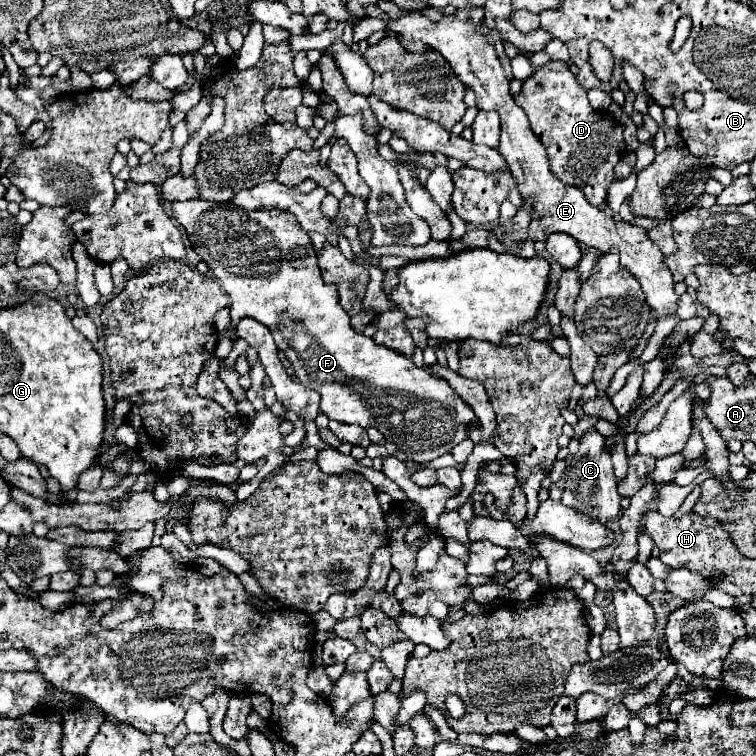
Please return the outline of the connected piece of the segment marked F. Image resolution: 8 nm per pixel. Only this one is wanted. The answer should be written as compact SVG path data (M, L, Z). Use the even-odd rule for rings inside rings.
M205 200L175 202L171 204L171 210L177 222L185 228L193 250L209 264L221 288L231 298L231 324L237 326L243 316L251 316L265 324L279 350L285 352L295 368L295 376L301 384L307 384L307 388L321 396L319 408L329 420L359 424L363 428L373 426L415 462L435 460L469 436L469 426L475 420L475 414L445 380L431 376L425 368L417 368L411 358L377 346L371 338L357 334L351 328L349 314L339 303L337 287L323 281L311 238L299 228L299 222L293 216L271 210L243 210L233 204Z

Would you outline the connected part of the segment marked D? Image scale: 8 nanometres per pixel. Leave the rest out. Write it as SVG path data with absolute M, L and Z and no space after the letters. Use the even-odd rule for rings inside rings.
M551 60L541 66L537 74L523 82L523 90L515 96L515 102L525 110L535 136L545 146L551 174L563 180L563 184L577 186L593 206L605 202L607 188L615 180L613 168L627 150L623 128L607 112L591 108L585 88L575 80L567 62Z

